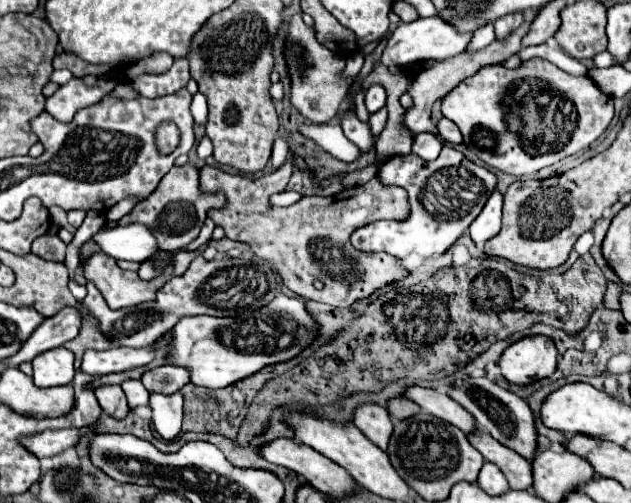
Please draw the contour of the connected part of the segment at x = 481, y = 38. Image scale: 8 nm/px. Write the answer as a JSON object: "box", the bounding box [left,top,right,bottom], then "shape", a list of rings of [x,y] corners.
{"box":[466,25,494,53],"shape":[[[484,25],[482,29],[478,29],[474,35],[472,35],[472,41],[468,43],[466,47],[466,53],[474,53],[474,51],[480,51],[484,47],[488,47],[492,41],[494,41],[494,27],[492,25]]]}

